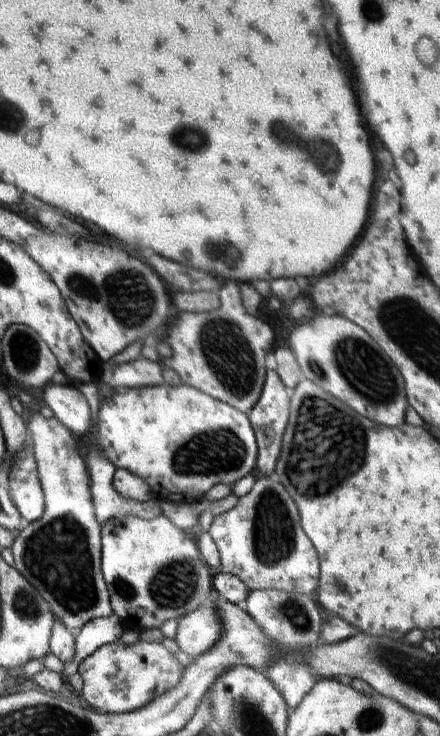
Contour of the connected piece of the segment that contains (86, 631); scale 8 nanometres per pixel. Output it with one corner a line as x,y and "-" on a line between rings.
112,613
110,616
94,618
80,628
80,634
75,637
75,650
72,662
64,665
63,675
65,679
78,672
78,666
84,658
96,652
101,646
112,644
124,634
126,626
119,616

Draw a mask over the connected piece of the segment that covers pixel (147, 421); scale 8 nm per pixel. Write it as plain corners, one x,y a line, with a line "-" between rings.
164,384
164,386
150,386
144,388
130,388
130,389
117,389
117,392
112,394
110,398
100,401
98,410
98,422
93,424
90,428
91,442
94,440
94,446
98,450
100,456
104,456
106,460
110,460
117,469
128,470
136,476
140,476
142,480
148,482
152,494
156,496
159,501
172,501
175,503
198,503
205,498
205,494
218,484
226,484
232,487
235,482
238,482
241,478
252,474
252,470
256,468
256,460
258,456
258,445
254,429
251,422
248,420
247,415
242,414
239,410
236,410
233,406
226,404
220,400
216,400
200,390
181,384
179,386
171,386
170,384

